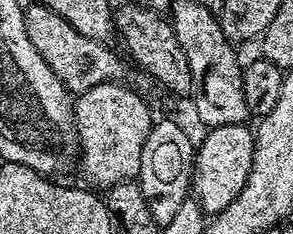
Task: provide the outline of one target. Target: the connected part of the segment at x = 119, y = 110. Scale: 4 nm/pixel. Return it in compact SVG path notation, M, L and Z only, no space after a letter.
M121 82L99 84L80 93L73 100L73 122L79 141L79 164L88 183L110 186L132 181L139 174L139 158L143 158L143 142L153 129L155 116L149 113L145 100Z

